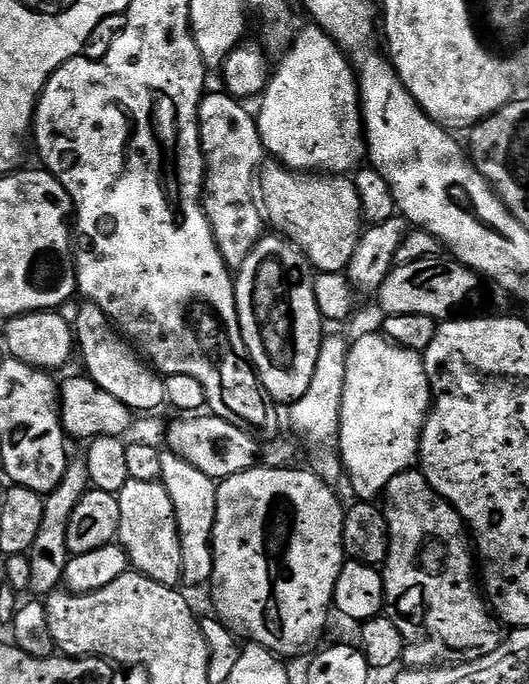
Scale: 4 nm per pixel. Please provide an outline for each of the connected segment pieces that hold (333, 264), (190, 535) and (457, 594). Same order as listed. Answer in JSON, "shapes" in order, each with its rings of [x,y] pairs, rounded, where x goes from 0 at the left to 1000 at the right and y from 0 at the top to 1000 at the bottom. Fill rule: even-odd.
{"shapes":[[[[535,243],[514,244],[522,246],[501,244],[497,247],[495,256],[490,259],[488,263],[490,285],[499,285],[499,292],[495,291],[495,310],[497,314],[503,317],[505,326],[512,329],[512,332],[516,327],[516,330],[522,332],[516,335],[520,335],[520,338],[527,341],[527,344],[535,345],[537,349],[550,351],[552,355],[560,358],[565,373],[569,376],[575,373],[577,377],[582,379],[594,390],[597,390],[595,396],[599,399],[648,399],[652,393],[656,393],[662,377],[665,376],[665,373],[669,371],[669,365],[673,364],[673,355],[681,351],[684,344],[684,306],[681,303],[681,284],[673,276],[671,268],[667,268],[664,262],[645,260],[641,256],[635,254],[584,254],[580,251],[561,251],[554,247]]],[[[304,659],[302,668],[306,670],[306,693],[301,706],[310,709],[314,722],[321,725],[321,734],[333,753],[333,772],[340,776],[340,841],[346,852],[391,855],[401,845],[401,770],[408,762],[410,703],[382,693],[382,687],[374,687],[371,681],[359,681],[359,675],[352,675],[327,661]]],[[[773,687],[745,697],[724,716],[724,731],[722,747],[733,766],[733,808],[722,823],[724,899],[756,923],[766,937],[826,942],[847,953],[862,953],[851,962],[854,971],[885,969],[887,956],[930,953],[949,940],[947,914],[904,864],[902,849],[900,854],[892,849],[896,807],[877,759],[809,709],[807,699],[792,687]]]]}

